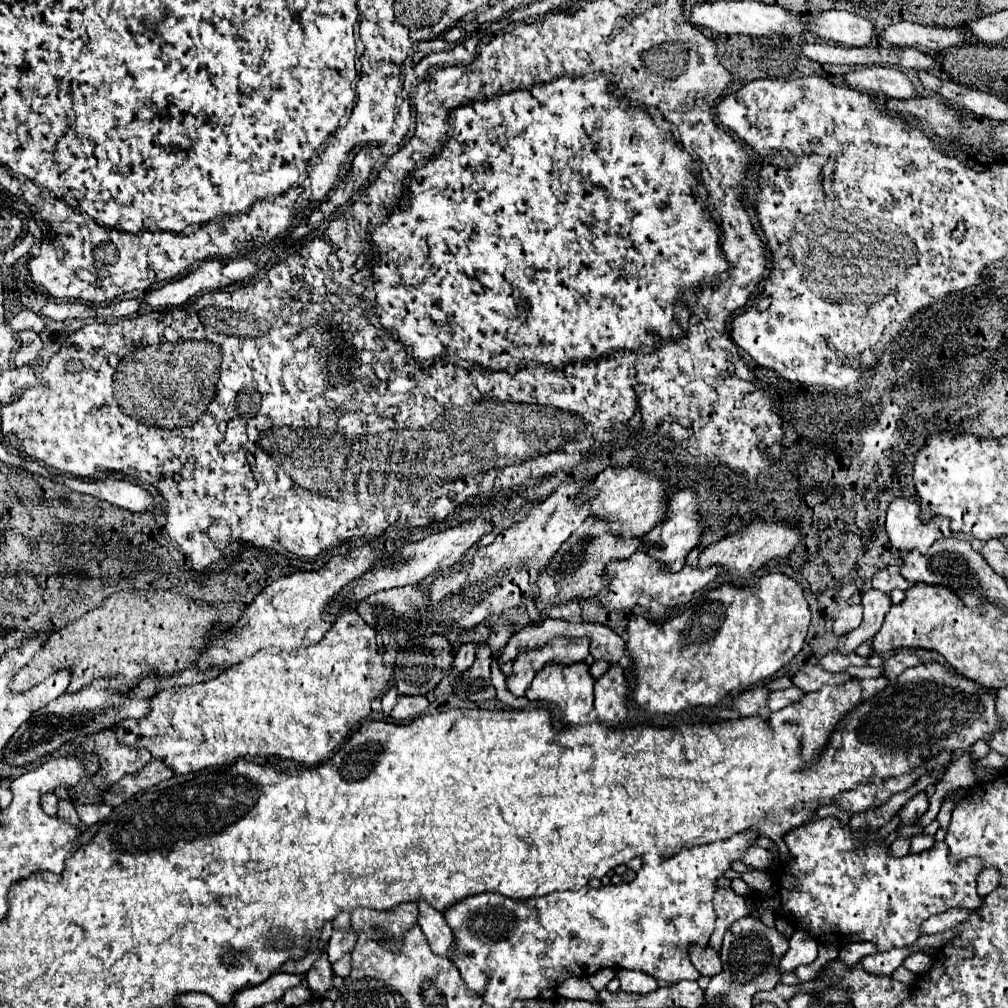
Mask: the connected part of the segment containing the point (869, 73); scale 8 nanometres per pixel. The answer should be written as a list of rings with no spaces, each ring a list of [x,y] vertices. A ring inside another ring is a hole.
[[[861,67],[845,73],[843,81],[853,89],[871,91],[875,95],[885,95],[893,99],[915,97],[915,87],[895,67]]]

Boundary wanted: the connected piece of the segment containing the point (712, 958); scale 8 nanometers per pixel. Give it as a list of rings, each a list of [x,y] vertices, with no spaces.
[[[695,945],[695,949],[691,949],[691,963],[695,965],[695,969],[701,975],[707,975],[707,977],[713,977],[721,971],[719,953],[709,945],[705,945],[705,947]]]

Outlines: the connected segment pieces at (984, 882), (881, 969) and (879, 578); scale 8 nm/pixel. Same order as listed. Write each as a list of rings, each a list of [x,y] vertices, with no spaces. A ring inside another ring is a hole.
[[[983,869],[981,875],[977,877],[977,891],[979,897],[989,895],[993,889],[999,887],[999,871],[997,869]]]
[[[907,947],[905,949],[891,949],[891,951],[885,951],[885,953],[873,953],[873,955],[863,957],[861,965],[871,975],[885,975],[885,977],[889,977],[903,963],[903,959],[909,953],[911,951]]]
[[[887,569],[877,571],[877,573],[873,575],[871,583],[873,583],[873,589],[879,589],[879,591],[883,591],[883,593],[891,593],[893,589],[907,589],[907,587],[909,587],[909,583],[907,583],[899,573],[891,575]]]

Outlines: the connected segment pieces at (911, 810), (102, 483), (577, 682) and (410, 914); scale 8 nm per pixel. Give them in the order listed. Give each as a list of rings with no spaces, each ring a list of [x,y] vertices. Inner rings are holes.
[[[913,797],[911,801],[907,801],[907,805],[905,805],[905,809],[901,809],[901,821],[903,823],[915,823],[919,817],[921,817],[921,813],[923,811],[927,811],[927,805],[929,805],[929,801],[927,801],[927,797]]]
[[[25,461],[23,469],[27,469],[29,473],[39,473],[43,477],[57,479],[59,482],[65,483],[67,487],[71,487],[73,491],[99,497],[99,499],[109,501],[109,503],[113,503],[113,505],[117,505],[121,509],[127,509],[127,511],[145,511],[145,509],[151,509],[151,505],[153,505],[151,493],[127,479],[115,479],[112,476],[99,479],[69,475],[51,475],[37,461]]]
[[[575,661],[571,665],[547,665],[547,669],[541,669],[535,675],[531,689],[527,689],[525,697],[529,701],[547,701],[559,705],[565,723],[579,725],[593,711],[593,685],[595,679],[591,677],[589,665],[585,661]]]
[[[403,903],[391,911],[373,911],[373,909],[355,909],[351,913],[351,923],[357,933],[367,933],[385,949],[397,951],[403,941],[403,933],[417,923],[417,905]]]

